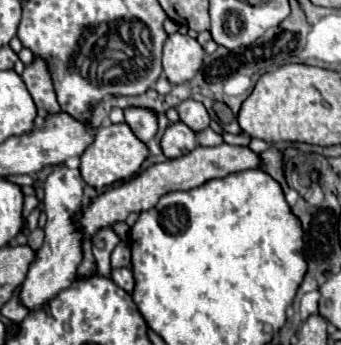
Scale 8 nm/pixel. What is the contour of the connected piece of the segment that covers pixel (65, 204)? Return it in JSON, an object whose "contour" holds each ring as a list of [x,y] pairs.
{"contour":[[[56,166],[48,176],[48,180],[44,182],[44,210],[48,216],[46,228],[44,228],[46,240],[38,250],[38,258],[32,262],[28,276],[22,284],[22,290],[18,294],[20,304],[26,306],[30,312],[46,306],[62,290],[66,290],[76,278],[76,268],[82,260],[82,236],[76,230],[76,226],[70,222],[70,216],[82,208],[82,186],[84,186],[84,180],[80,176],[80,170],[72,170],[66,166],[62,168]]]}

